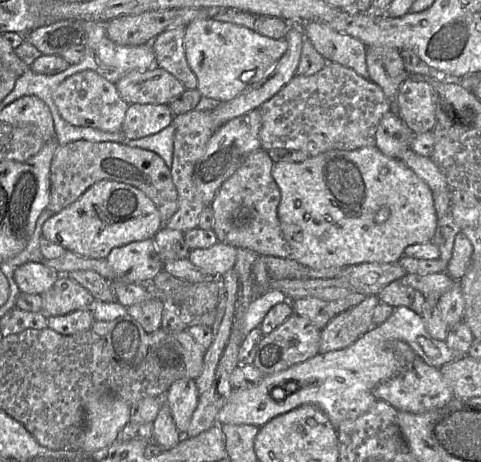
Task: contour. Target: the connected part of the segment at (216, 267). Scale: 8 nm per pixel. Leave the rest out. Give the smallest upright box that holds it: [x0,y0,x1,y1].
[187,242,236,279]

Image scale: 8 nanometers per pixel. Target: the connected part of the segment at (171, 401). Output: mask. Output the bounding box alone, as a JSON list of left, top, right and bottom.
[165,379,199,435]

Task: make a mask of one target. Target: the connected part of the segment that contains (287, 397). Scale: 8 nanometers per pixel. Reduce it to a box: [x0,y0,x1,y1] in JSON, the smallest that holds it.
[217,306,457,427]

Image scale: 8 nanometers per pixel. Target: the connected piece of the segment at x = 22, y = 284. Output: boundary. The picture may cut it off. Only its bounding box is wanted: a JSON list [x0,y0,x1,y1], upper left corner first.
[14,262,61,295]

